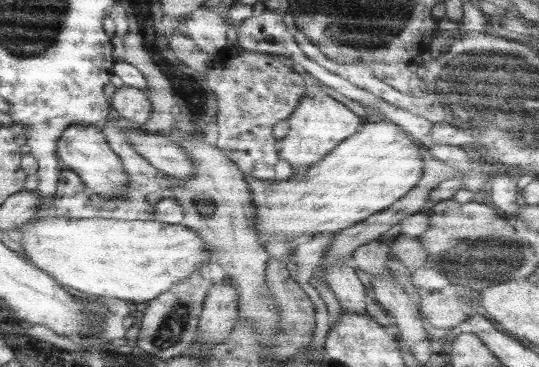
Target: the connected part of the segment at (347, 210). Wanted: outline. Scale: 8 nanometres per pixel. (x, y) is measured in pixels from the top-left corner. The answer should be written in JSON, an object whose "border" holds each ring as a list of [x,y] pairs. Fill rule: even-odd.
{"border":[[[383,118],[363,122],[359,132],[343,140],[305,174],[290,174],[279,182],[261,182],[247,175],[246,181],[253,194],[255,230],[260,244],[269,242],[293,242],[299,236],[335,234],[361,220],[369,218],[395,200],[405,196],[421,178],[423,159],[420,148],[413,140],[401,134],[403,130]],[[381,120],[381,122],[375,122]]]}

